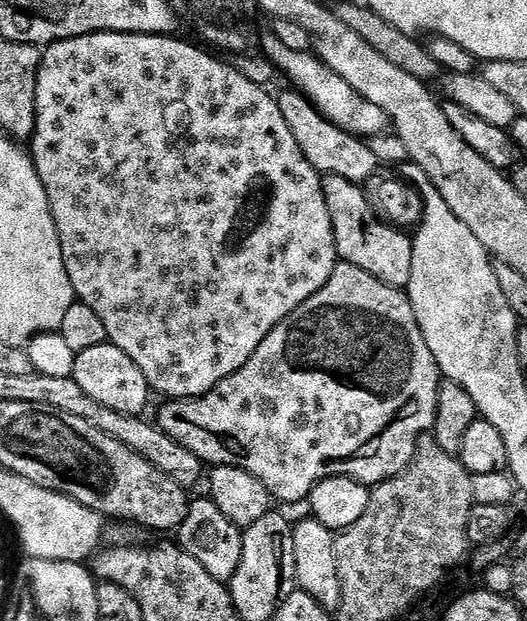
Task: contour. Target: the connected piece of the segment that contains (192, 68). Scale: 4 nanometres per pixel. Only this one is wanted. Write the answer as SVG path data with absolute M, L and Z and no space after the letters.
M105 32L102 34L83 34L77 38L68 38L64 42L53 42L43 51L40 70L36 73L36 112L34 125L30 131L30 139L32 138L30 157L36 165L36 171L44 185L44 191L48 197L48 206L52 209L52 219L56 225L56 231L60 233L64 267L72 285L73 295L96 313L98 320L108 333L107 341L111 345L117 346L122 352L126 352L126 356L130 356L130 360L134 360L134 364L138 364L140 371L148 377L149 387L155 393L157 390L160 394L168 394L164 396L169 399L187 400L207 394L222 379L231 378L237 370L241 370L252 359L252 354L259 348L260 341L285 316L294 312L294 308L298 308L306 299L314 296L314 292L318 292L318 288L322 288L326 284L326 280L332 275L337 257L332 244L332 222L328 219L328 206L324 203L321 179L318 177L317 170L305 160L304 153L300 151L300 145L296 142L296 137L290 132L277 99L272 99L258 83L251 82L246 75L239 74L234 67L219 62L219 60L224 60L216 57L213 53L207 52L199 45L196 45L197 47L191 46L190 43L183 42L182 39L176 37L162 34L114 34Z

